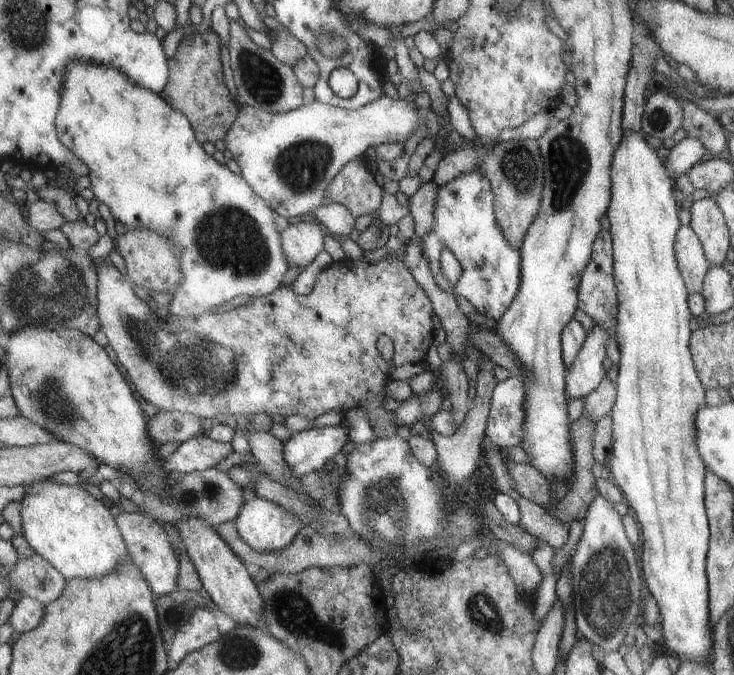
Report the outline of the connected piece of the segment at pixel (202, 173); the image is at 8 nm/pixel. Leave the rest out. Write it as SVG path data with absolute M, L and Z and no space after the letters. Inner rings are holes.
M74 60L72 66L68 66L68 72L64 76L64 90L62 99L59 102L58 115L55 117L56 128L58 129L59 140L84 164L88 166L92 192L100 203L110 207L110 212L116 222L126 225L128 230L136 228L148 228L170 242L174 242L174 248L178 250L178 260L180 268L184 272L184 280L176 288L174 299L170 302L170 314L173 316L200 316L200 314L210 312L218 304L232 300L237 296L250 296L252 298L264 297L276 291L283 285L284 276L287 275L290 264L288 264L287 253L284 252L283 235L276 227L276 214L270 205L258 197L252 186L240 174L233 174L227 166L220 166L212 156L208 156L202 150L202 144L196 140L194 127L183 113L171 108L160 94L150 92L146 88L140 88L134 84L126 74L122 74L116 68L102 66L102 64L92 64L84 60Z

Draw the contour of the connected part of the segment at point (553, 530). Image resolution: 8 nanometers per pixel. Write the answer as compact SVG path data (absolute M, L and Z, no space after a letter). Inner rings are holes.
M521 496L517 499L517 504L521 513L519 525L524 526L532 536L550 544L555 550L568 542L569 528L562 522L556 522L548 514L548 509Z

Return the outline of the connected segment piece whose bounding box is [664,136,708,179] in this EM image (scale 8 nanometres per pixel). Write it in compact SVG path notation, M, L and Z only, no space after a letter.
M685 137L670 150L670 154L664 158L664 166L668 168L668 176L678 179L707 157L706 148L698 138Z

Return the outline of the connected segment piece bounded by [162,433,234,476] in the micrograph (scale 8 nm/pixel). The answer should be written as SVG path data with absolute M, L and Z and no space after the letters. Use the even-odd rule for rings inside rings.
M201 433L178 445L177 450L166 461L162 461L162 468L170 473L177 471L184 476L193 471L216 467L233 452L230 442L220 443L211 440L206 433Z

